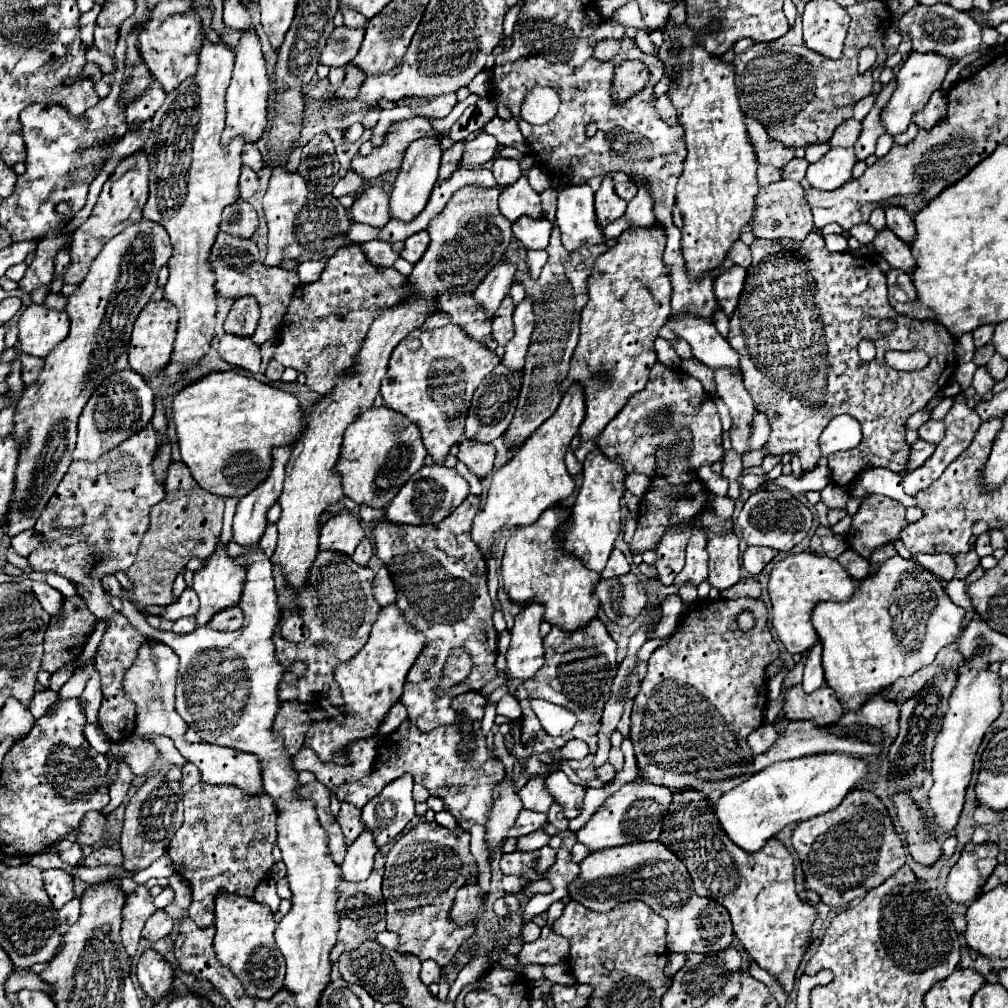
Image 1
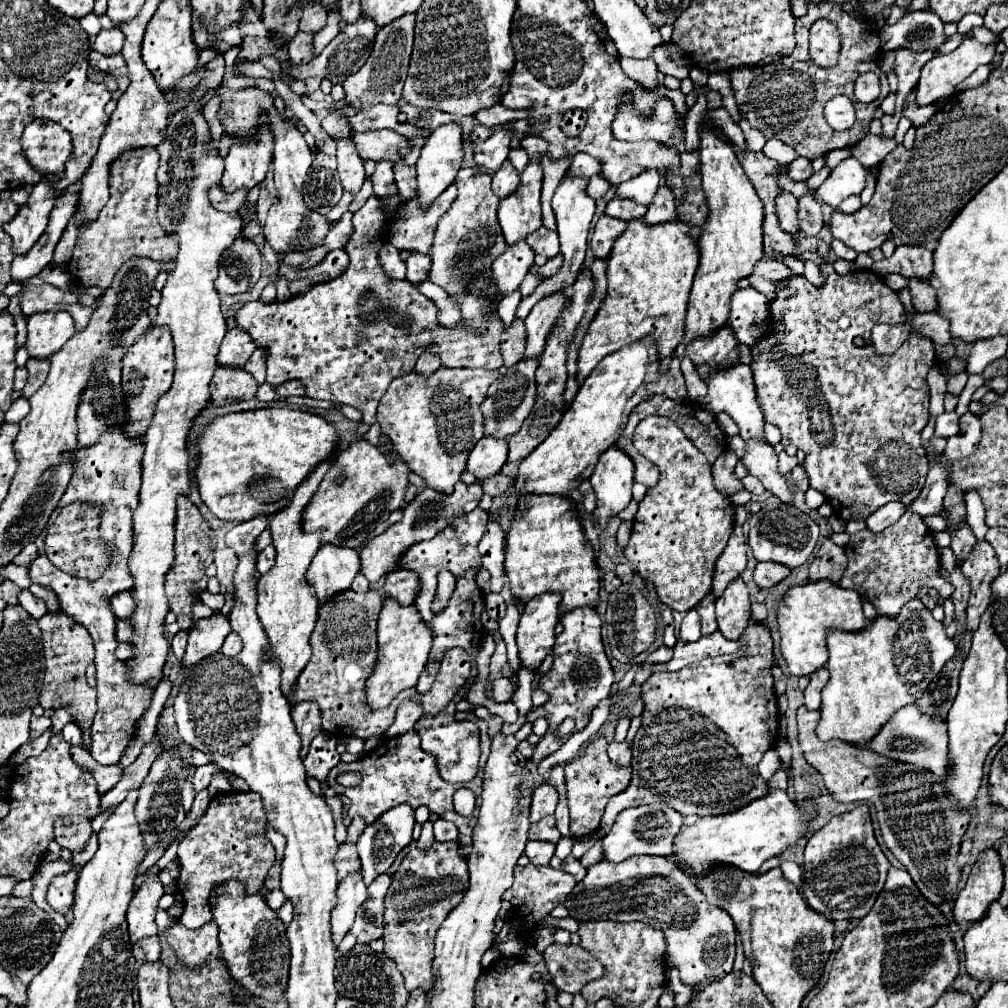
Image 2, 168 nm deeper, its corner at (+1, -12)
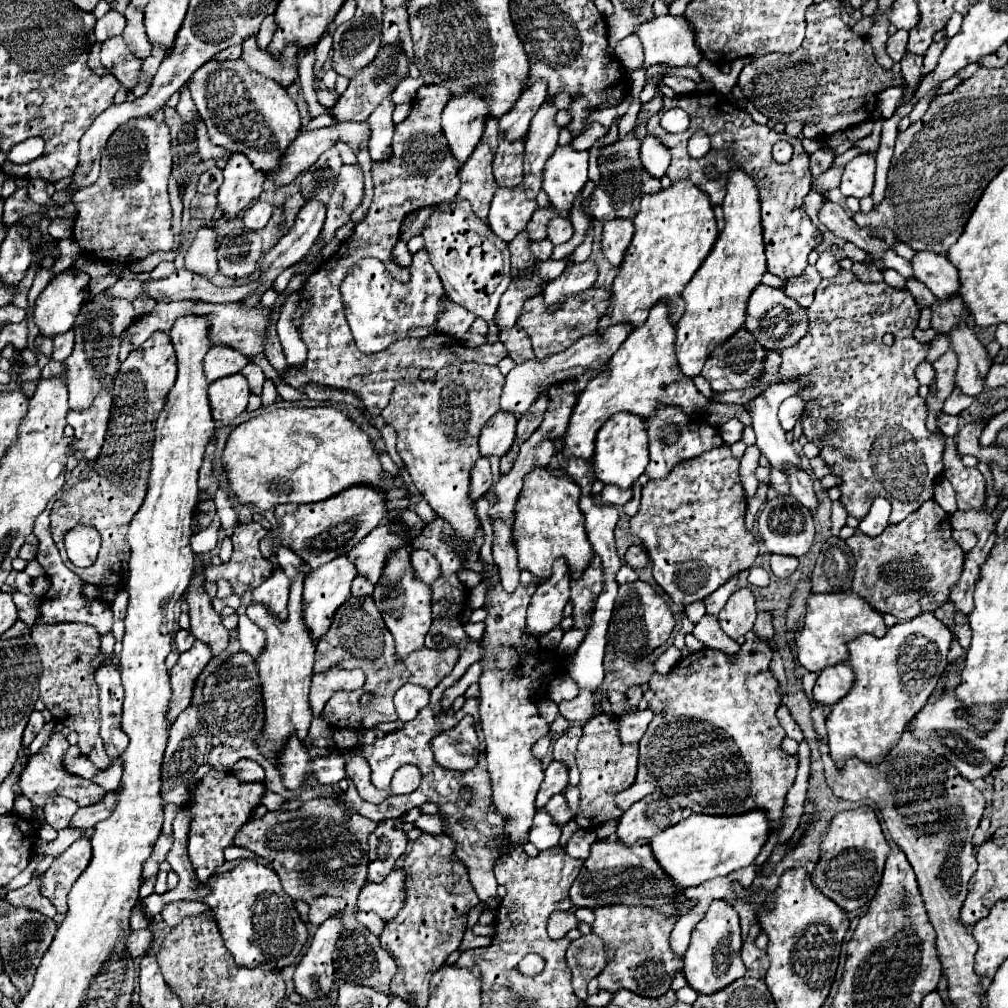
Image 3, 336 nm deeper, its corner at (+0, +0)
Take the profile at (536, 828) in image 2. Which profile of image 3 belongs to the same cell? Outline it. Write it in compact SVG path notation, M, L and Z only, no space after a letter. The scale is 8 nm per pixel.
M555 795L553 799L549 799L549 803L545 805L545 809L551 813L551 817L555 817L555 821L563 827L565 823L569 823L575 815L569 811L569 805L567 805L567 799L565 795Z

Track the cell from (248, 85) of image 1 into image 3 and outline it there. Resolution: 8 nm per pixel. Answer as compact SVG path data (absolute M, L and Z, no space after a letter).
M237 153L229 159L223 175L225 181L219 187L217 205L221 207L223 217L229 221L235 219L243 209L253 203L253 199L259 197L265 183L265 173L253 169L253 165L249 165L249 159Z

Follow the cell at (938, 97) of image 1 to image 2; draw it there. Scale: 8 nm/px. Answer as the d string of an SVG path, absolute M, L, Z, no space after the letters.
M910 93L906 97L906 107L904 107L904 117L908 117L912 121L912 127L920 127L924 125L928 119L932 119L932 115L936 113L936 107L918 107L914 93Z

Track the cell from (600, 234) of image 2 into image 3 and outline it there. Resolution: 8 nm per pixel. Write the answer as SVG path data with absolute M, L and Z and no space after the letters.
M631 219L607 221L603 225L603 253L613 267L621 267L625 251L633 239L635 225Z

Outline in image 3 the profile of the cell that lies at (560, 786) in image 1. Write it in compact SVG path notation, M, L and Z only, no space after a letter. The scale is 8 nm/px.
M599 713L589 723L583 725L583 737L579 741L577 749L577 767L581 771L579 781L579 811L575 815L575 821L583 829L595 829L599 823L609 819L619 819L623 811L615 803L615 795L619 791L625 791L633 785L637 775L637 759L639 759L639 745L623 745L619 739L619 725L613 717Z

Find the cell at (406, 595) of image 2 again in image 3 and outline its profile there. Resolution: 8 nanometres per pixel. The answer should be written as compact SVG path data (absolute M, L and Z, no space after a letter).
M417 549L411 553L411 565L421 581L431 585L439 575L441 575L441 565L439 561L425 549Z

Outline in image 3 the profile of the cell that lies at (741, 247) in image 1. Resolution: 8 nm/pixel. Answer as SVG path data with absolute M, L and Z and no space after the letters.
M807 265L807 269L789 281L785 281L785 293L793 297L801 307L809 307L815 297L815 289L821 283L821 275L813 265Z

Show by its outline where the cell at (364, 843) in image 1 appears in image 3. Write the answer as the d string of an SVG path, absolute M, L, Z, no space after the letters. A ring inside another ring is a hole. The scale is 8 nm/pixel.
M337 915L329 917L313 937L313 943L299 961L293 983L295 991L303 999L321 999L333 987L333 951L341 933L341 921ZM317 983L317 985L315 985Z

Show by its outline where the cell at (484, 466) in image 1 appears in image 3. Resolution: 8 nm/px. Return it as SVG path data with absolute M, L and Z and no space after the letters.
M499 411L491 421L487 421L487 425L479 437L481 455L503 457L509 451L509 447L513 445L515 425L517 425L517 417L509 411Z

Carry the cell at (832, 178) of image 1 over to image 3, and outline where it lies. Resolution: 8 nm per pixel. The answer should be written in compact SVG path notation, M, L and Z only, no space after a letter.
M865 153L845 165L841 191L845 197L869 197L875 181L875 159Z

